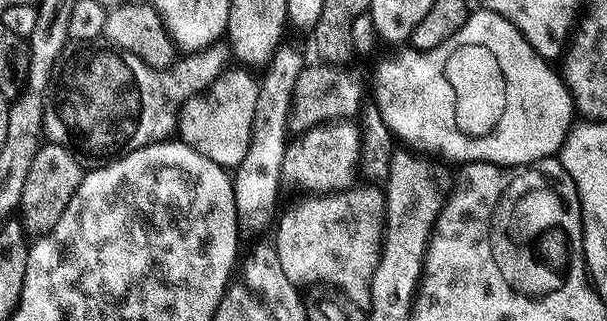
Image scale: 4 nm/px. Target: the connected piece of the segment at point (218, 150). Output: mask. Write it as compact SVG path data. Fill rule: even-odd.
M238 71L242 72L236 73L234 77L230 77L230 74L223 75L205 92L193 96L178 113L176 125L181 143L204 154L204 158L212 158L212 162L227 170L237 169L238 164L244 162L244 154L248 154L254 125L254 107L258 97L255 77L253 80L249 71Z

